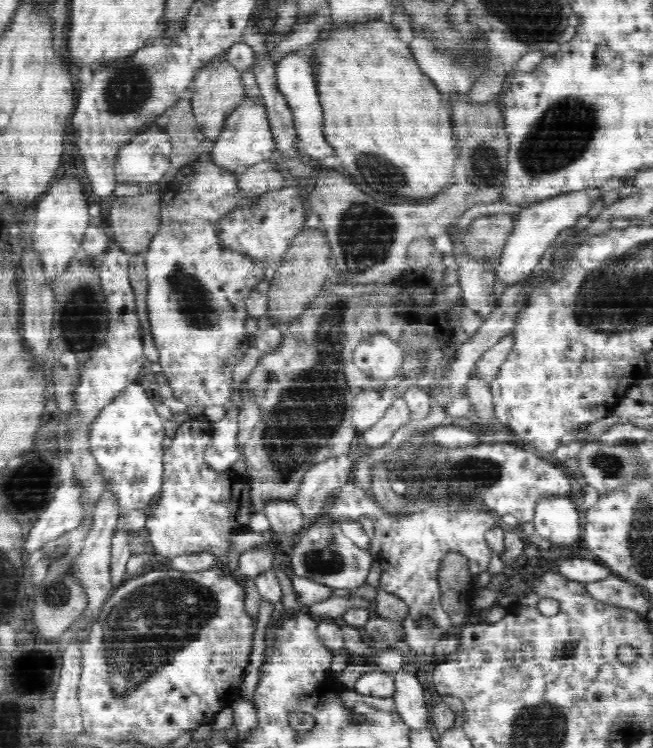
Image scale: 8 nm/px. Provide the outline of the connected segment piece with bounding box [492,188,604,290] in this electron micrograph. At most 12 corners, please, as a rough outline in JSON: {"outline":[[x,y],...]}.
{"outline":[[602,190],[560,193],[522,208],[503,248],[499,290],[528,279]]}

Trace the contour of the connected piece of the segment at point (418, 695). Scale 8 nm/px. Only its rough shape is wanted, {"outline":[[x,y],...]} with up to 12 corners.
{"outline":[[394,673],[394,710],[413,730],[428,728],[431,707],[416,674]]}

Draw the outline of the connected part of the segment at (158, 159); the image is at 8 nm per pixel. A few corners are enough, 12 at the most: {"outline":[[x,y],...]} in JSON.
{"outline":[[157,125],[118,149],[116,181],[144,190],[170,173],[170,137]]}

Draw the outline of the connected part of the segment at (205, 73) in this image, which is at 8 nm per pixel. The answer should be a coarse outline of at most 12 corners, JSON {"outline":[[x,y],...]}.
{"outline":[[225,55],[196,74],[187,96],[213,142],[244,98],[242,72]]}

